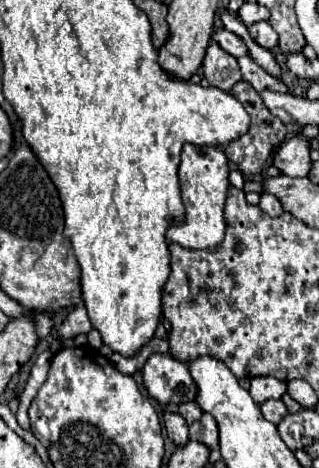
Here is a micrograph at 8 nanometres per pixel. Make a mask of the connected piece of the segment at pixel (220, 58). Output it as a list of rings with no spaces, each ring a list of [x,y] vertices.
[[[210,42],[202,62],[202,70],[208,82],[224,92],[228,92],[242,78],[236,58],[228,56],[228,52],[224,52],[216,42]]]

